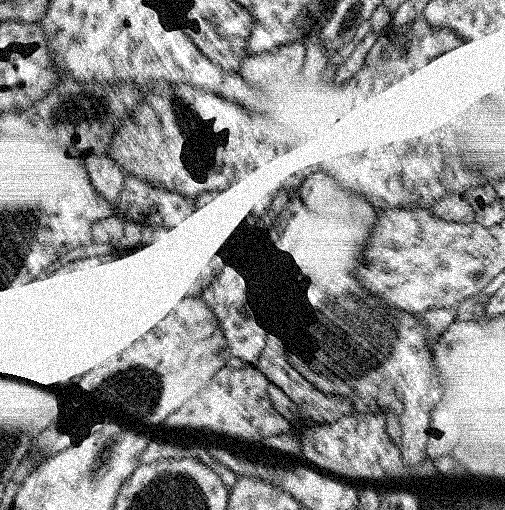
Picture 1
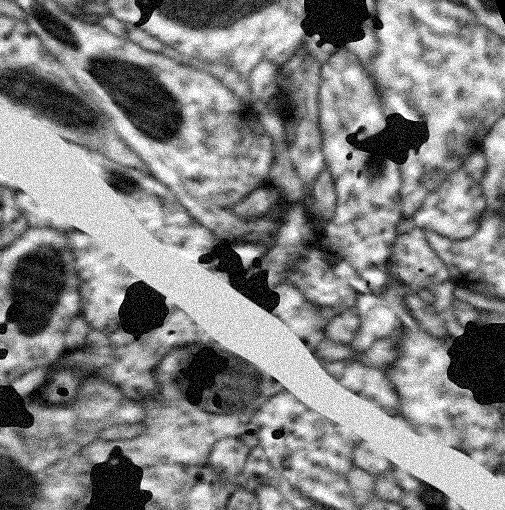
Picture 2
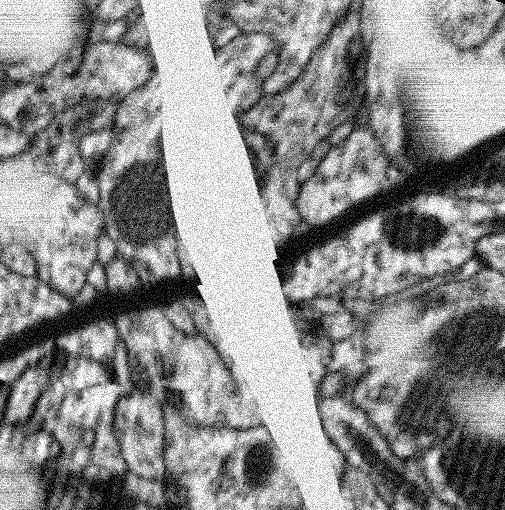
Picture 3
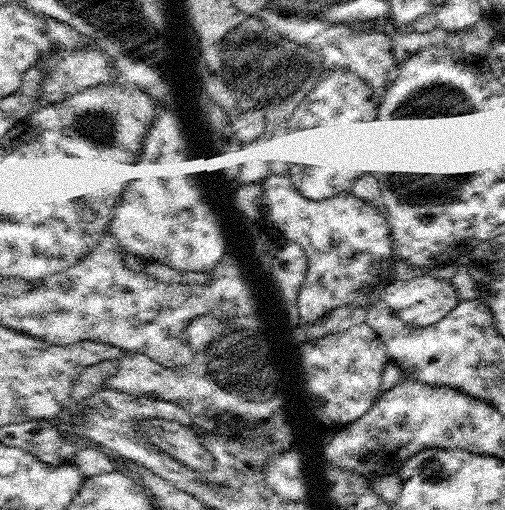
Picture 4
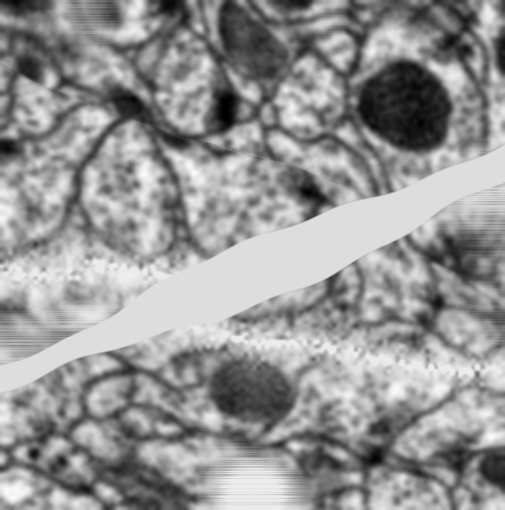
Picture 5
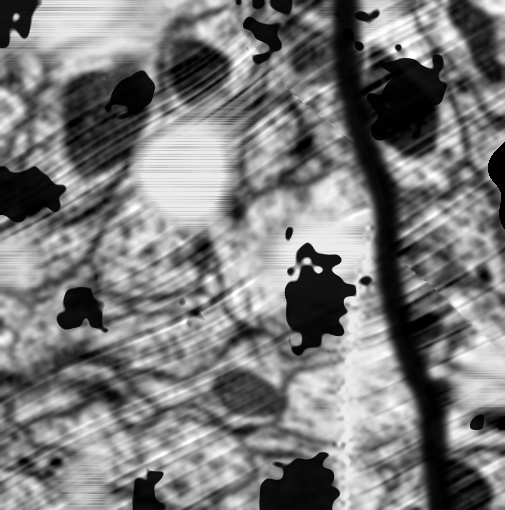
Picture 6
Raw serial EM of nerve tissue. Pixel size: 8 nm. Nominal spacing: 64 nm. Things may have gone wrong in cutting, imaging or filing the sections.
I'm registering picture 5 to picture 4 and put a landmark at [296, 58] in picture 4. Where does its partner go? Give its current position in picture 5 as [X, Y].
[275, 43]

